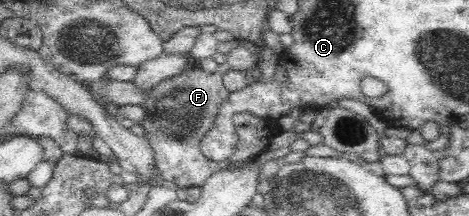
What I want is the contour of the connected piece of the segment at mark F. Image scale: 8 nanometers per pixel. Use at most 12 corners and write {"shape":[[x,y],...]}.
{"shape":[[199,64],[151,88],[143,138],[161,180],[202,188],[200,142],[228,96]]}

